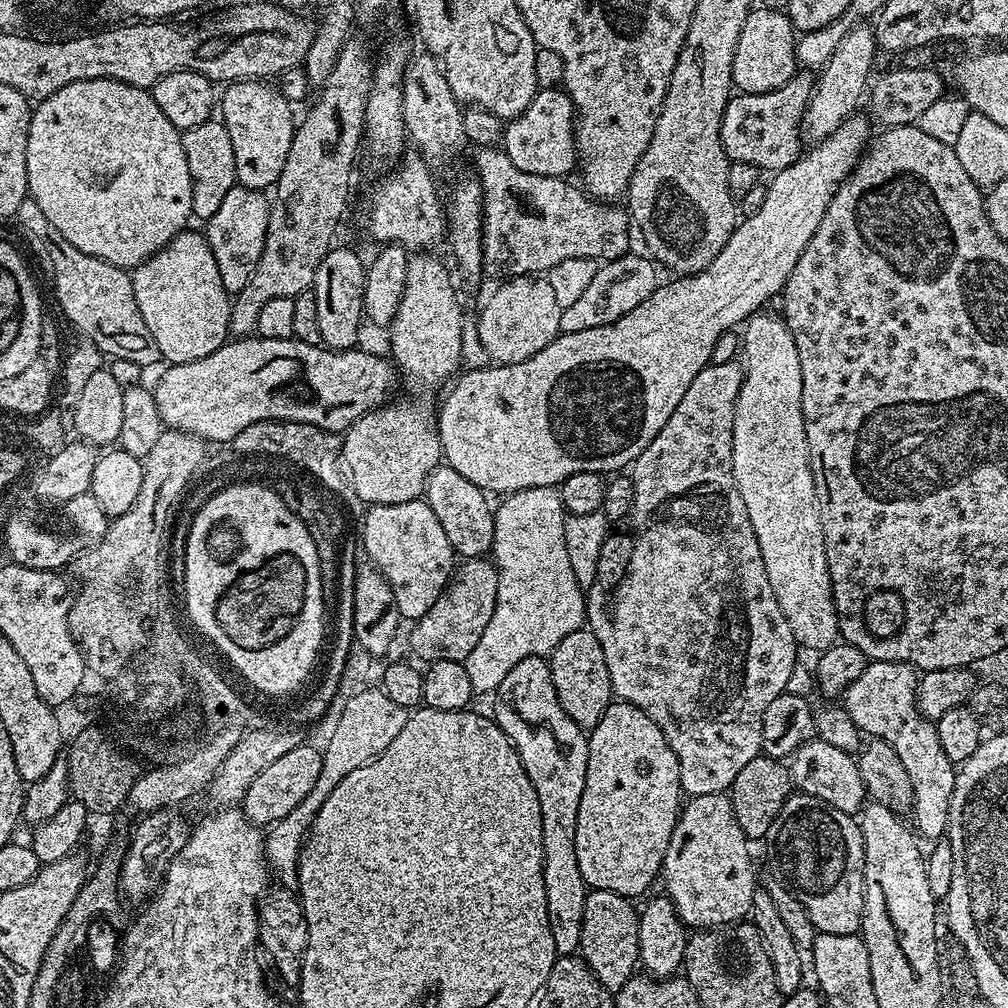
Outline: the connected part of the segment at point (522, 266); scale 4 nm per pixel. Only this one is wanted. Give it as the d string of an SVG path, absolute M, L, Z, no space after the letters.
M484 146L477 152L476 168L484 192L485 273L504 276L500 278L547 274L566 259L603 262L629 251L630 216L619 203L593 200L559 176L526 174L499 147Z

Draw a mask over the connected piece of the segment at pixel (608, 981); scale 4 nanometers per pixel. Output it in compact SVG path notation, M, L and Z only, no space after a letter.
M594 888L589 891L586 906L582 910L579 955L585 966L594 974L594 978L598 978L598 982L602 982L602 986L613 994L619 992L622 986L626 986L632 976L637 975L640 964L640 913L637 905L632 904L635 903L629 897Z

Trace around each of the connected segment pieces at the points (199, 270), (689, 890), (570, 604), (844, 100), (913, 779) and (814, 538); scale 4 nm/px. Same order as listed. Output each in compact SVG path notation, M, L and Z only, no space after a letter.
M192 231L178 233L166 247L130 272L146 330L158 342L160 355L169 365L198 362L198 358L214 354L230 336L230 293L218 278L218 262L214 262L207 235Z
M715 792L714 794L702 794L701 796L693 796L680 809L680 816L676 819L674 826L674 834L670 834L670 846L666 850L666 858L662 869L662 884L664 880L663 891L671 900L674 910L678 914L678 918L689 929L695 930L719 930L725 926L735 925L737 922L743 921L745 917L752 911L752 900L756 897L758 885L756 885L756 872L752 869L752 856L748 853L750 841L746 834L742 834L742 826L738 826L738 818L734 814L734 806L732 805L731 795L723 792Z
M534 486L526 490L507 493L494 511L494 538L490 551L491 559L498 574L498 598L494 606L494 618L486 622L482 638L474 645L474 650L462 661L466 675L470 677L473 693L495 693L496 688L522 662L522 658L531 656L551 657L553 650L566 638L586 624L586 592L580 587L578 578L574 578L574 569L570 566L570 554L566 554L566 513L560 497L559 487Z
M867 23L856 25L846 38L842 38L835 47L834 54L821 69L804 112L801 129L807 139L809 137L812 142L825 140L848 116L857 111L856 106L861 98L863 101L871 79L870 72L876 52L878 53L878 45L875 41L875 29Z
M873 660L868 663L866 670L862 670L858 678L854 678L851 686L844 689L842 706L847 710L848 717L859 726L861 733L877 740L884 740L892 747L894 754L898 754L902 766L906 766L906 774L910 774L910 786L914 786L914 803L910 814L912 818L916 818L915 831L925 841L928 839L929 842L936 842L948 831L948 811L950 798L954 794L957 769L950 762L950 758L946 758L942 742L938 742L935 723L920 713L920 706L916 701L917 685L918 672L911 664Z
M753 315L742 328L744 381L734 410L732 473L738 494L742 494L742 502L746 502L746 514L750 514L750 526L754 526L758 550L762 550L766 566L766 578L770 578L778 606L782 606L782 614L786 622L790 622L797 645L801 649L813 648L813 653L819 654L841 639L840 616L834 606L830 566L826 562L826 546L822 538L822 518L802 418L802 366L798 362L794 334L790 334L787 322L779 315L764 315Z

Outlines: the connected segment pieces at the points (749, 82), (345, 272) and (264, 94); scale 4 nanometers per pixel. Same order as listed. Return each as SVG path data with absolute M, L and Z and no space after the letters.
M763 6L753 7L746 18L746 26L742 26L742 34L738 34L738 46L734 50L734 66L732 67L733 85L741 93L749 92L769 92L775 88L782 87L798 71L798 61L796 59L796 42L798 33L792 26L792 21L788 19L783 11L773 10Z
M333 247L318 266L312 291L318 305L318 334L320 344L333 352L351 352L360 340L360 324L364 320L364 284L366 266L348 248Z
M238 80L229 83L224 97L218 100L218 116L226 126L226 134L230 134L230 146L234 146L236 183L241 188L268 190L275 186L296 133L293 105L279 87L268 84L264 80Z

